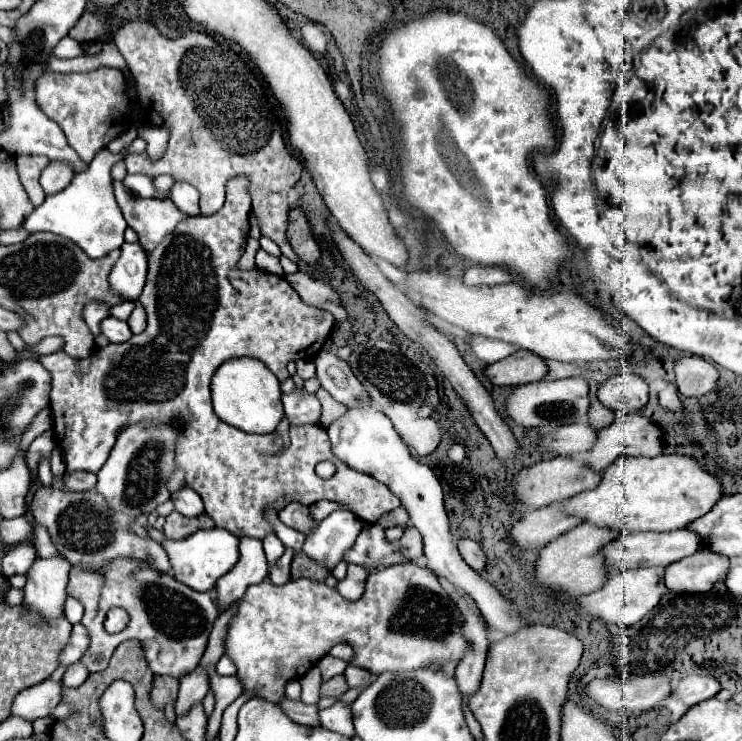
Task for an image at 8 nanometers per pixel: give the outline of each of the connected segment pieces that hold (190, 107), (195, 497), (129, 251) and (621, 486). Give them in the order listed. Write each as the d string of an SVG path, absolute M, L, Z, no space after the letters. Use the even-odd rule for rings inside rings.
M127 22L125 28L117 32L119 50L137 82L145 124L165 124L171 130L163 158L151 160L147 152L129 154L125 156L127 172L147 176L169 174L175 180L193 184L201 194L199 206L205 216L215 214L223 206L225 182L245 174L249 178L252 211L259 220L261 234L277 242L283 256L291 258L295 264L315 266L301 262L287 240L287 192L299 180L303 166L283 138L283 110L273 94L269 96L263 78L247 64L249 60L219 40L217 54L201 54L201 38L213 36L189 30L181 38L167 38L149 22ZM201 118L209 118L209 122L201 122Z
M181 488L177 494L171 496L173 502L175 502L175 510L181 512L183 516L189 516L189 518L197 518L201 514L205 514L203 510L203 500L201 496L195 492L195 490L189 490L189 488Z
M139 242L135 244L123 244L121 246L121 258L117 260L109 282L119 296L125 296L129 300L135 300L141 296L141 290L145 286L147 276L147 254Z
M661 454L655 458L619 458L609 470L603 472L601 484L595 490L581 492L563 502L565 512L575 514L587 522L597 526L615 528L619 534L631 532L665 532L665 530L679 530L685 528L689 522L705 516L723 496L723 484L707 472L693 456L679 456L679 454Z

